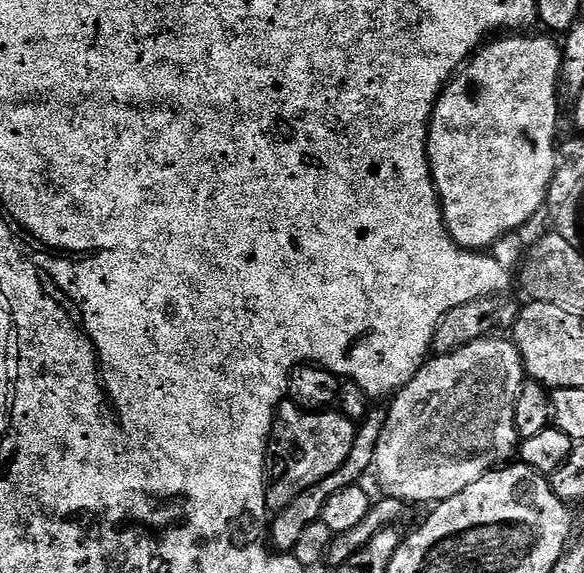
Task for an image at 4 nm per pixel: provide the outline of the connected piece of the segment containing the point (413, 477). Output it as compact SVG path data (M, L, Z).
M500 334L483 336L454 352L433 355L387 405L374 465L374 476L384 487L383 495L402 500L408 506L432 506L454 498L454 494L466 490L466 486L478 482L487 472L511 461L518 448L514 414L524 383L524 357L511 339L503 340Z

